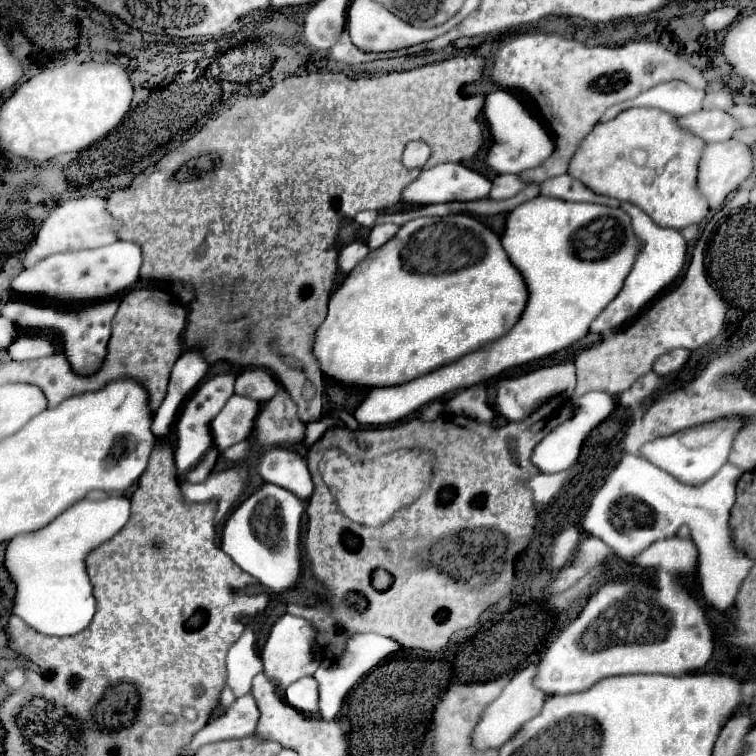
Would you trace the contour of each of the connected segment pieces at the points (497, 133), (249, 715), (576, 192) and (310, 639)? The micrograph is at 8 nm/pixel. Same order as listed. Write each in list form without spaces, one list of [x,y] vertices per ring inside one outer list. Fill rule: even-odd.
[[[497,89],[485,97],[483,115],[489,123],[489,131],[493,139],[493,145],[487,151],[487,165],[501,175],[533,169],[535,165],[541,165],[549,157],[551,149],[555,149],[543,127],[525,111],[519,99],[503,89]]]
[[[251,693],[239,697],[227,711],[225,715],[209,721],[185,747],[181,755],[193,755],[201,745],[213,743],[213,741],[223,741],[223,739],[241,739],[249,737],[255,733],[259,721],[259,709]]]
[[[567,173],[543,183],[541,193],[563,199],[563,201],[585,201],[587,203],[587,187],[581,181],[567,177]]]
[[[285,613],[271,627],[269,639],[267,639],[267,643],[261,651],[261,661],[263,661],[265,675],[279,689],[287,689],[287,685],[301,679],[303,675],[313,675],[315,669],[319,667],[319,659],[315,659],[315,655],[313,655],[313,643],[315,643],[315,627],[305,619],[299,619],[299,617],[293,617],[289,613]]]

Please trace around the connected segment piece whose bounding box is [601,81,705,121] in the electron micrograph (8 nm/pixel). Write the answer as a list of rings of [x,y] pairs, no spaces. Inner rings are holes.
[[[671,81],[671,83],[655,85],[653,89],[647,89],[645,93],[637,95],[631,101],[623,101],[609,107],[601,117],[601,121],[611,121],[615,115],[631,107],[655,107],[655,109],[663,109],[673,117],[683,117],[699,111],[703,97],[705,91],[693,89],[691,85],[683,85],[683,81]]]

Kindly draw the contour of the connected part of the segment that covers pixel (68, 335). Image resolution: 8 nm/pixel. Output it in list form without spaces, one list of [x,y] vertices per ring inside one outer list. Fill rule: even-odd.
[[[111,299],[111,301],[101,301],[97,305],[89,305],[83,309],[71,309],[71,311],[63,311],[63,309],[55,309],[55,307],[41,307],[29,301],[9,301],[1,315],[7,317],[9,321],[13,321],[15,325],[23,327],[23,329],[51,329],[57,331],[61,341],[63,341],[63,353],[67,357],[67,361],[71,363],[71,369],[77,375],[93,375],[101,369],[105,355],[107,355],[107,341],[111,337],[111,319],[115,315],[119,301]]]

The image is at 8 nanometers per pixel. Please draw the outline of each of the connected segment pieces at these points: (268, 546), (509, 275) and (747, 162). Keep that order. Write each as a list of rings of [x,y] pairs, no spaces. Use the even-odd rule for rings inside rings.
[[[267,483],[249,495],[227,519],[221,535],[221,549],[259,583],[275,593],[291,589],[297,583],[301,567],[299,525],[303,513],[267,513]]]
[[[451,215],[451,217],[419,217],[413,221],[407,221],[397,235],[387,241],[387,245],[369,251],[369,255],[343,279],[343,283],[331,293],[329,297],[329,313],[327,319],[319,325],[315,331],[315,341],[313,341],[313,355],[319,361],[321,373],[335,379],[339,385],[355,385],[355,387],[393,387],[399,383],[407,383],[417,379],[419,375],[425,375],[429,371],[435,371],[451,361],[457,361],[459,357],[483,347],[485,343],[491,343],[505,335],[521,317],[523,309],[527,303],[527,287],[523,283],[521,273],[513,269],[507,253],[503,251],[499,237],[485,225],[481,225],[477,219],[471,215]]]
[[[733,139],[723,143],[711,143],[703,149],[703,155],[697,165],[697,189],[709,201],[711,209],[719,209],[725,197],[735,191],[753,171],[753,153],[747,145],[737,143]]]

